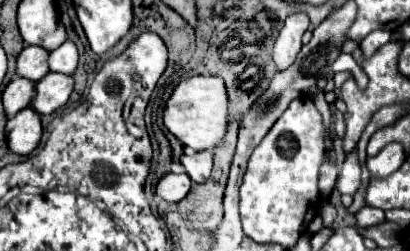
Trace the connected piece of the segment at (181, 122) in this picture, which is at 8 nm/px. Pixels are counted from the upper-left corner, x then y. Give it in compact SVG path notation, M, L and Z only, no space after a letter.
M192 76L182 80L170 94L164 114L164 126L184 146L192 150L212 150L224 136L228 124L228 96L222 78L216 76Z

